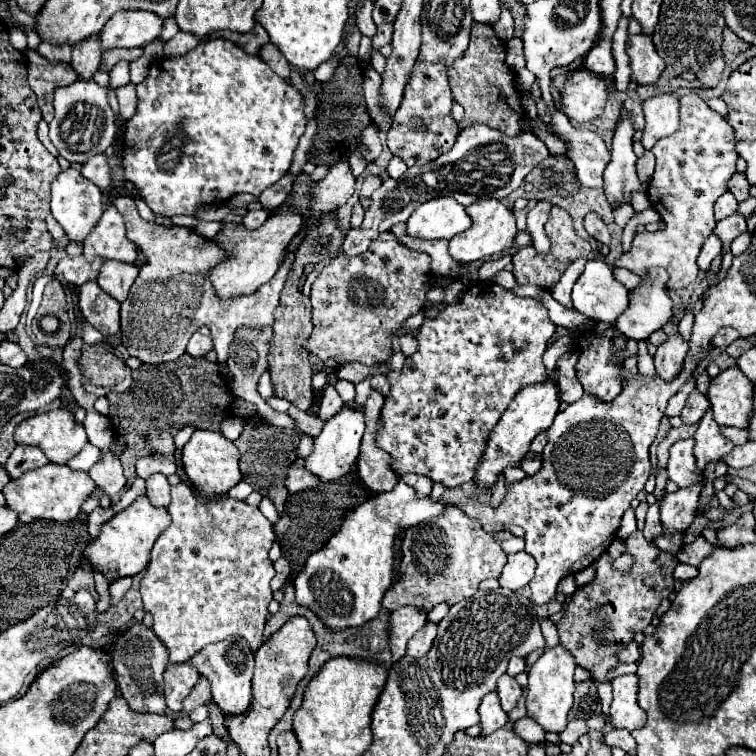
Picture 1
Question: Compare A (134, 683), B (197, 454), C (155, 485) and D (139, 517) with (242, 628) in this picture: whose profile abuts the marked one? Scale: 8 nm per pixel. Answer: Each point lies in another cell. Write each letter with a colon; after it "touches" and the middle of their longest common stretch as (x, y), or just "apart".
A: touches (162, 642)
B: touches (207, 496)
C: touches (170, 496)
D: touches (159, 536)

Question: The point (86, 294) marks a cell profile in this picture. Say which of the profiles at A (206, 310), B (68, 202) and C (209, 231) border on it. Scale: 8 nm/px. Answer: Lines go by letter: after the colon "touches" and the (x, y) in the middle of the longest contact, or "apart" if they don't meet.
A: touches (120, 317)
B: apart
C: apart

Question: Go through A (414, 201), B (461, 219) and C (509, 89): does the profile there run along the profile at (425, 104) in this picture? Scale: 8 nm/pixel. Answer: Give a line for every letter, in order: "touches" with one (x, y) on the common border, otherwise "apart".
A: touches (438, 155)
B: apart
C: touches (449, 86)

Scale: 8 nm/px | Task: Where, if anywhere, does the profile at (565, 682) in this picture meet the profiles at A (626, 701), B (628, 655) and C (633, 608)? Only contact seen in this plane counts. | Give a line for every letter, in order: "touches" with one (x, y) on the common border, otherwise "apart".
A: apart
B: apart
C: touches (570, 652)

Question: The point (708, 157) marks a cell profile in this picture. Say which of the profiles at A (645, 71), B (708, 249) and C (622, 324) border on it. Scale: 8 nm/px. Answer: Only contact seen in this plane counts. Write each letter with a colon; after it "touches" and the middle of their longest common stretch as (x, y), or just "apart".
A: apart
B: touches (699, 251)
C: touches (658, 268)

